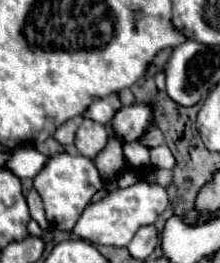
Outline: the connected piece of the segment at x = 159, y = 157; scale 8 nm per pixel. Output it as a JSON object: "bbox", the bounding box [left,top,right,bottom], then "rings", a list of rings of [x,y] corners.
{"bbox":[149,146,175,168],"rings":[[[159,146],[159,148],[153,148],[149,150],[151,152],[151,164],[157,166],[157,168],[173,168],[175,166],[175,158],[171,154],[171,150],[167,146]]]}

